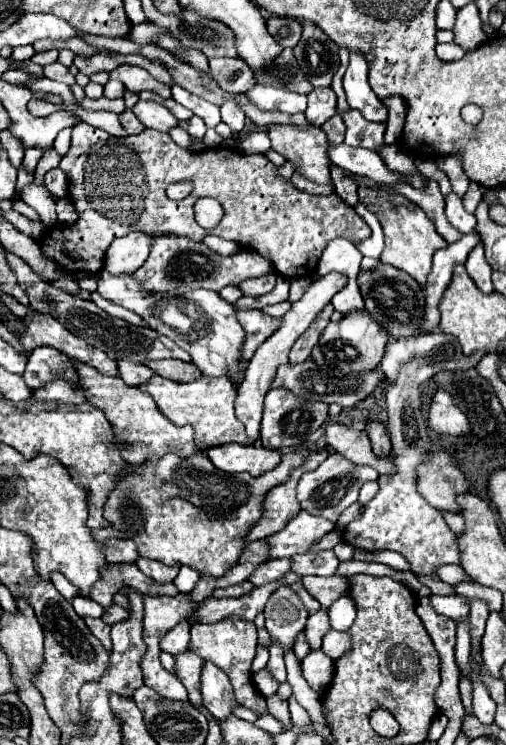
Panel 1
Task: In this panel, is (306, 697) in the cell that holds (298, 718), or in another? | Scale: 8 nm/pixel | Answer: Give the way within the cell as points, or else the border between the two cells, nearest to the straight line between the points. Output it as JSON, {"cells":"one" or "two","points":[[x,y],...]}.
{"cells":"two","points":[[292,696],[296,699],[296,702],[301,707],[303,707],[303,709],[308,713],[308,718],[310,718],[312,724]]}

